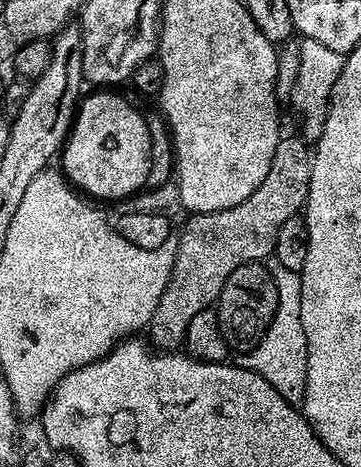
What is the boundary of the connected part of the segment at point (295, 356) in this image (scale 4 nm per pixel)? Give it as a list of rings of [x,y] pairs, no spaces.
[[[273,257],[267,260],[266,266],[276,284],[277,313],[272,319],[268,333],[253,350],[247,352],[244,363],[258,376],[264,377],[291,405],[296,405],[301,402],[307,381],[307,337],[304,336],[304,325],[300,319],[301,274],[285,268]]]

